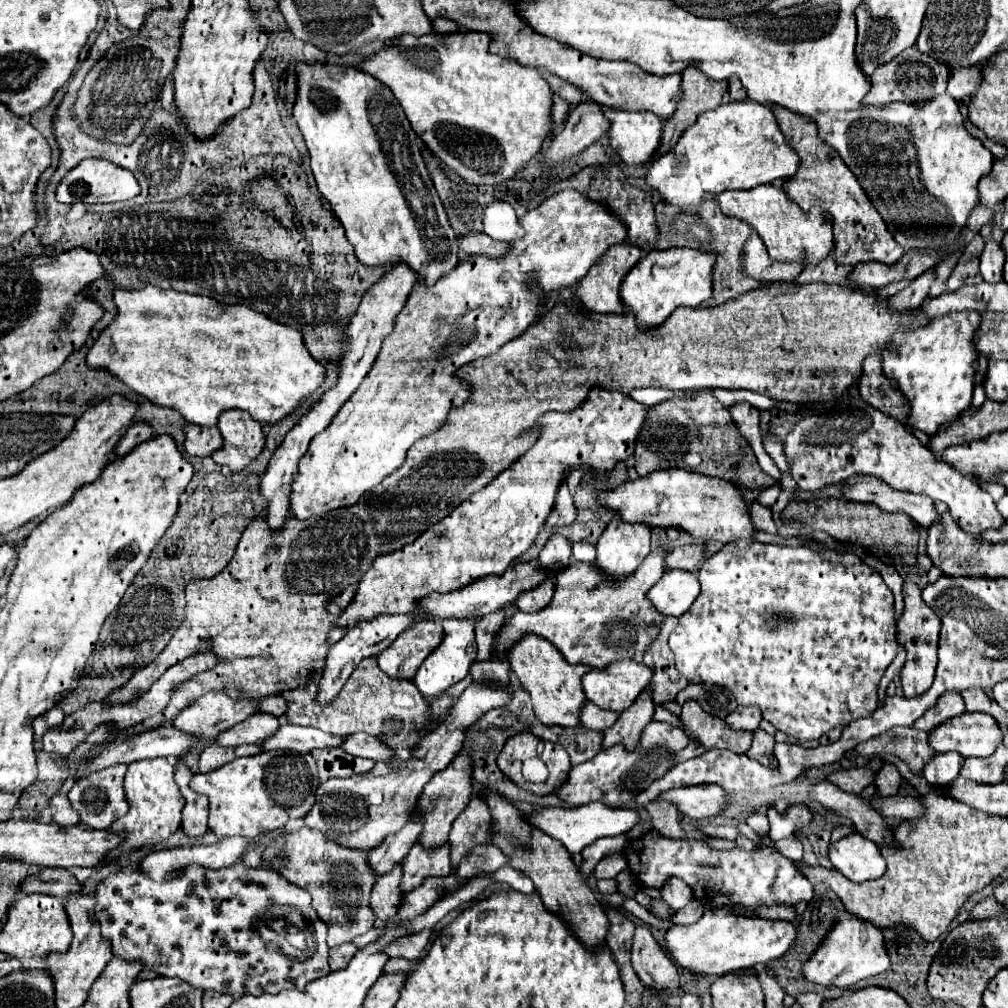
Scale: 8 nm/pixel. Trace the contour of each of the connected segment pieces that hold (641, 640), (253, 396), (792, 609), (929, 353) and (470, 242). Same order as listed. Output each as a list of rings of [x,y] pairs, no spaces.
[[[662,552],[650,554],[624,582],[604,582],[600,570],[588,562],[572,560],[572,570],[556,576],[554,596],[544,610],[526,614],[516,610],[508,620],[502,622],[496,632],[492,652],[488,660],[474,660],[470,666],[470,676],[476,684],[494,684],[494,688],[504,688],[510,684],[510,662],[508,650],[520,642],[526,634],[538,634],[540,638],[554,644],[570,664],[590,664],[604,668],[608,662],[624,658],[640,658],[644,650],[656,640],[660,632],[662,618],[648,606],[644,594],[658,582],[664,574],[664,556]]]
[[[144,286],[132,292],[116,288],[114,302],[118,316],[88,350],[88,364],[110,370],[140,396],[178,410],[196,426],[216,426],[220,414],[228,410],[244,410],[256,422],[278,424],[288,414],[294,414],[304,398],[316,392],[326,378],[326,368],[312,358],[296,328],[286,328],[248,306],[226,306],[208,296],[162,290],[158,286]]]
[[[734,540],[722,546],[720,552],[708,558],[708,562],[698,572],[700,580],[700,594],[680,618],[678,626],[670,634],[670,650],[674,652],[678,672],[688,678],[690,682],[700,684],[716,684],[728,688],[740,706],[758,706],[762,710],[762,718],[782,730],[784,734],[796,740],[812,740],[820,738],[832,728],[844,728],[848,722],[856,718],[864,718],[876,710],[878,702],[878,684],[884,670],[890,666],[898,652],[896,644],[896,620],[894,620],[894,594],[884,584],[882,576],[864,564],[856,554],[850,552],[836,552],[836,550],[822,550],[812,552],[808,548],[792,548],[792,546],[778,546],[778,544],[758,544],[754,540]]]
[[[978,312],[944,314],[932,322],[926,330],[914,330],[912,334],[896,334],[892,346],[884,352],[884,374],[896,380],[898,390],[910,402],[912,428],[934,434],[940,424],[952,422],[972,402],[974,374],[980,352],[976,350],[976,336],[980,332]]]
[[[468,232],[460,236],[460,250],[466,254],[488,254],[490,258],[500,258],[506,254],[506,242],[490,240],[484,232]]]

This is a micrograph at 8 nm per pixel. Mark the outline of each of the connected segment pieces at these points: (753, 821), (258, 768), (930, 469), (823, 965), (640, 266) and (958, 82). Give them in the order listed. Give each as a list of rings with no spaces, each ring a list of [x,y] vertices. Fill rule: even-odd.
[[[758,810],[752,812],[752,814],[748,816],[746,824],[748,824],[754,832],[758,832],[758,836],[766,836],[766,834],[768,834],[768,818],[766,818],[764,812],[758,812]]]
[[[266,750],[254,756],[244,756],[236,758],[212,772],[206,774],[194,774],[190,788],[194,792],[206,794],[210,800],[210,820],[208,826],[210,830],[218,836],[244,836],[244,838],[256,838],[264,830],[282,830],[286,822],[290,820],[290,810],[288,808],[300,808],[300,818],[306,816],[306,812],[312,808],[314,802],[314,792],[318,786],[318,776],[316,776],[316,760],[312,754],[292,754],[288,750]]]
[[[862,398],[840,400],[826,416],[800,420],[786,438],[786,460],[800,490],[816,492],[834,482],[842,482],[852,474],[868,472],[896,490],[926,494],[932,500],[946,502],[952,518],[968,534],[976,536],[980,530],[996,528],[1004,522],[986,490],[946,462],[936,460],[936,456],[920,444],[910,430],[906,430],[906,426],[888,418]]]
[[[842,914],[824,940],[824,944],[818,948],[818,952],[802,966],[804,978],[824,984],[824,986],[852,986],[862,978],[874,976],[884,972],[890,966],[886,950],[884,950],[884,938],[880,928],[874,924],[868,924],[866,920],[860,920],[852,914]]]
[[[694,248],[650,250],[624,278],[620,286],[622,302],[636,314],[640,328],[662,324],[678,306],[698,308],[712,296],[712,268],[716,258],[716,252],[702,252]]]
[[[968,66],[968,68],[952,68],[948,72],[948,88],[946,92],[954,98],[954,100],[966,100],[972,98],[978,88],[982,86],[982,66]]]

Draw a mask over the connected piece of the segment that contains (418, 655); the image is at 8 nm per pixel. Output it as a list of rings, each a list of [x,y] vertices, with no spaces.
[[[416,622],[414,626],[406,628],[404,634],[400,634],[382,654],[376,656],[380,670],[392,678],[412,680],[420,668],[420,662],[424,662],[424,658],[428,658],[428,654],[436,648],[436,642],[440,642],[440,634],[440,622]]]

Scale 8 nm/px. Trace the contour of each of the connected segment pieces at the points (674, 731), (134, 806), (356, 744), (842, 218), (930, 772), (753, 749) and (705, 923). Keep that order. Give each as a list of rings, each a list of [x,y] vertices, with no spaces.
[[[650,722],[644,728],[640,744],[648,748],[664,748],[670,752],[678,752],[690,744],[690,738],[684,734],[682,728],[668,724],[668,722]]]
[[[154,758],[154,760],[138,760],[128,766],[126,780],[124,780],[126,798],[130,804],[128,814],[122,820],[112,824],[112,832],[124,832],[124,842],[112,854],[108,854],[108,862],[116,860],[122,852],[132,848],[154,846],[172,836],[182,822],[182,808],[184,798],[174,782],[174,764],[170,758]]]
[[[352,734],[344,742],[344,752],[360,758],[370,758],[376,762],[390,762],[394,758],[394,750],[380,742],[378,738],[372,738],[368,734]]]
[[[772,104],[770,108],[776,116],[776,122],[778,122],[786,142],[792,146],[792,150],[800,158],[798,172],[790,180],[784,180],[782,188],[784,188],[786,196],[792,202],[796,202],[802,210],[808,210],[812,206],[820,206],[822,210],[826,210],[836,220],[836,230],[834,230],[834,242],[836,242],[834,258],[836,258],[836,262],[842,264],[842,266],[854,266],[854,264],[868,262],[868,260],[878,260],[878,262],[884,262],[884,264],[896,264],[904,256],[904,248],[892,238],[886,222],[882,220],[878,210],[872,206],[872,202],[868,202],[868,196],[864,194],[864,190],[856,182],[856,176],[848,170],[848,166],[844,166],[844,162],[840,162],[840,158],[836,158],[836,152],[830,146],[824,146],[824,142],[818,140],[816,124],[810,118],[800,118],[798,114],[792,114],[790,110],[784,110],[780,106]]]
[[[952,752],[936,754],[936,758],[932,758],[932,762],[928,762],[928,766],[924,766],[922,776],[930,784],[948,786],[958,778],[962,766],[964,766],[964,756],[960,756],[960,754],[952,754]]]
[[[758,728],[754,732],[754,740],[752,740],[752,746],[746,752],[746,756],[754,758],[756,762],[760,762],[766,768],[778,768],[778,760],[774,756],[774,744],[776,744],[774,736]]]
[[[710,906],[702,918],[688,926],[672,926],[666,934],[666,950],[672,958],[692,972],[724,976],[736,970],[752,968],[756,964],[768,964],[782,958],[796,940],[796,928],[788,920],[766,920],[738,916],[732,908]]]

